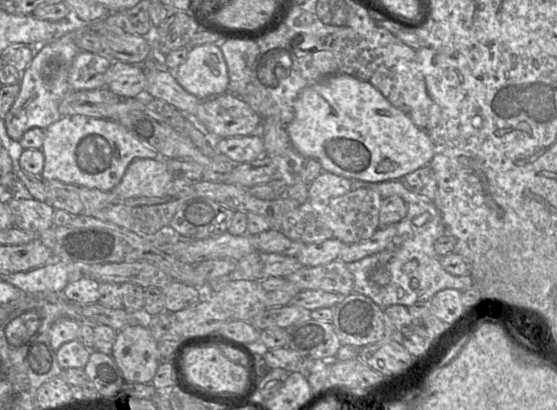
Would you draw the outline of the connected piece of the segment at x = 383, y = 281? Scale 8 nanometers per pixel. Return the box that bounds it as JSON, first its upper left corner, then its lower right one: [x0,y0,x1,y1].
[348,180,474,309]

